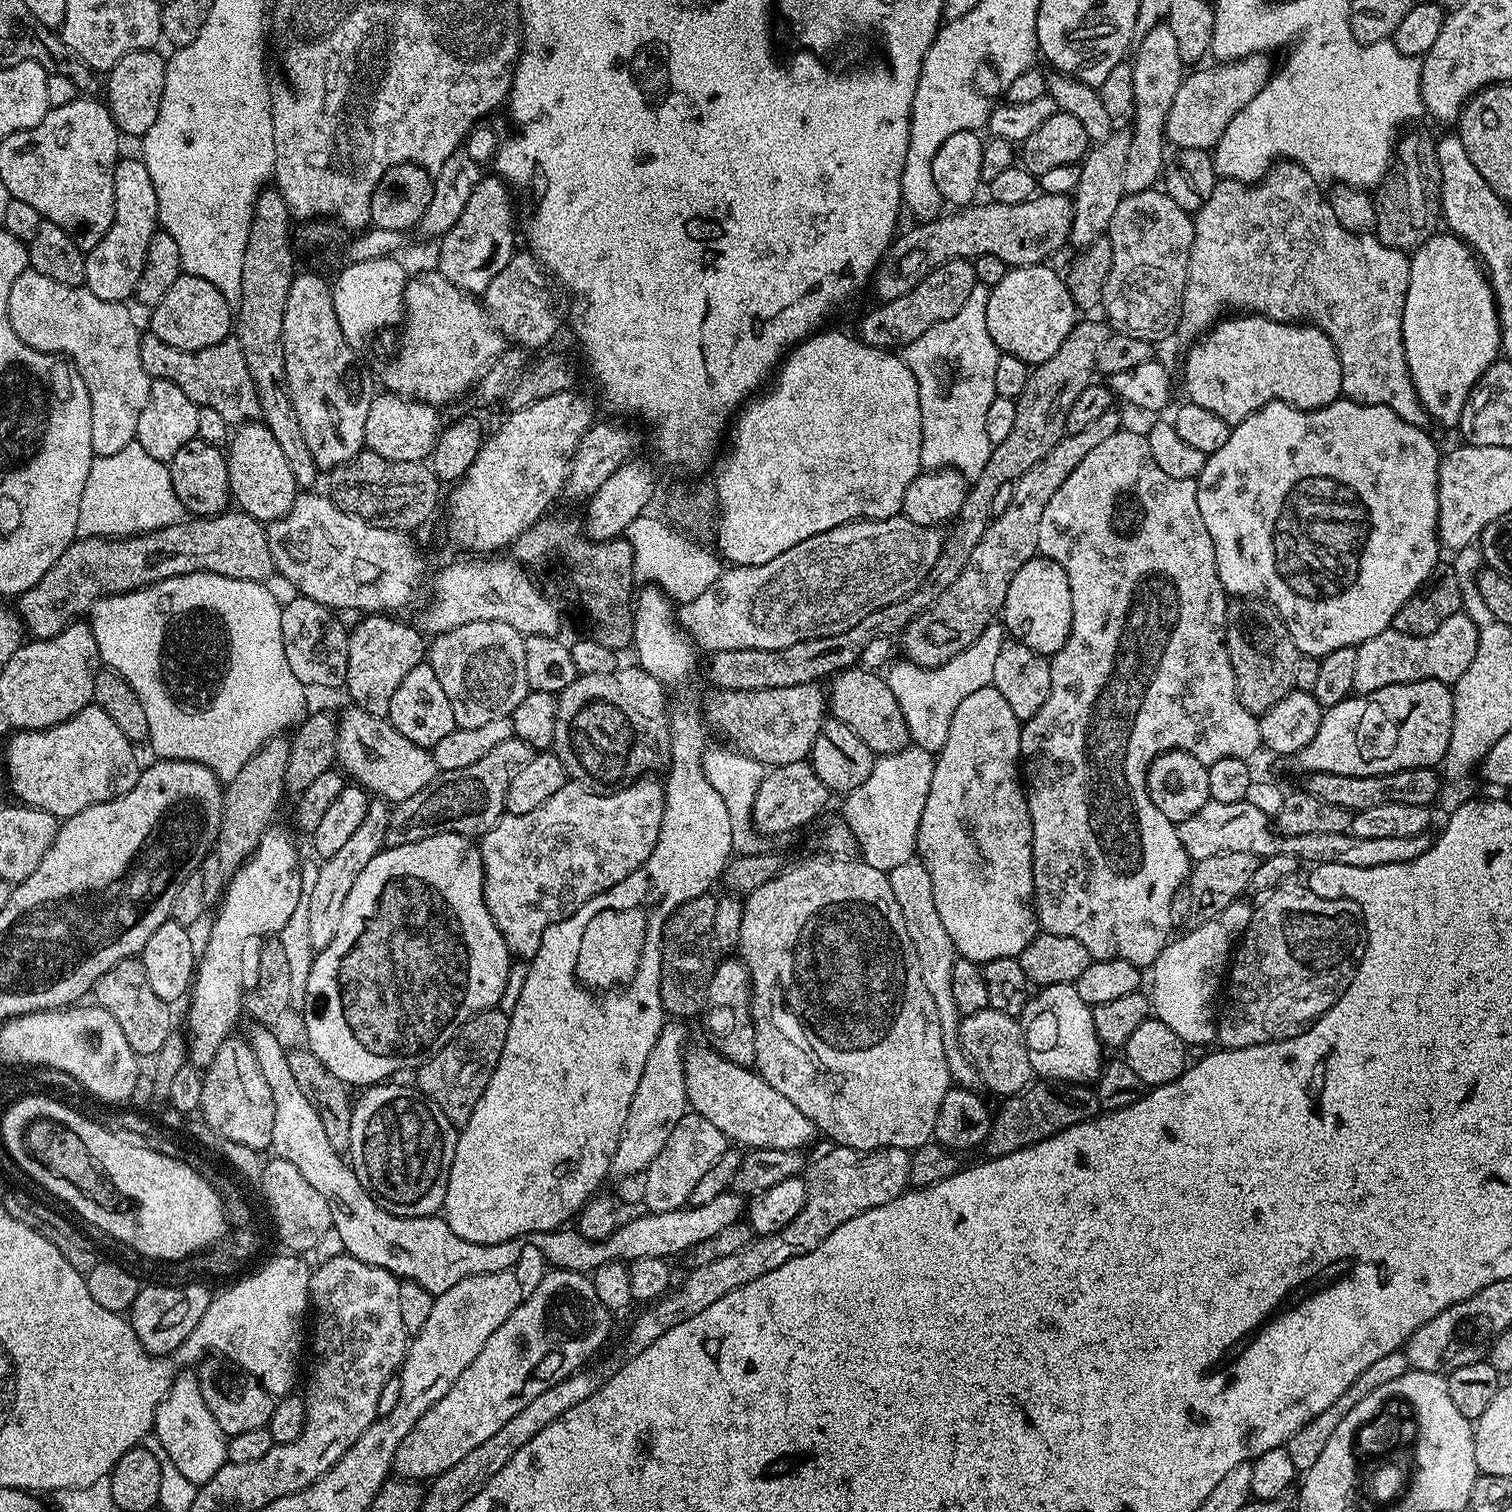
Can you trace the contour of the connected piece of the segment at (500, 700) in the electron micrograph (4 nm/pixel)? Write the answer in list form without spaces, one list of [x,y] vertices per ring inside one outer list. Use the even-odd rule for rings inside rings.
[[[466,622],[454,630],[433,635],[426,652],[426,662],[438,674],[446,698],[450,698],[450,707],[454,710],[454,722],[457,728],[473,728],[485,722],[494,722],[494,718],[511,717],[512,712],[526,698],[530,691],[526,682],[526,646],[525,635],[506,622]]]

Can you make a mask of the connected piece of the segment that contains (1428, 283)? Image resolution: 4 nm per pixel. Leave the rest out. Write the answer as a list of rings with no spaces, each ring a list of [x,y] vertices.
[[[1434,234],[1422,246],[1418,246],[1410,256],[1410,282],[1406,286],[1406,302],[1402,310],[1402,342],[1404,343],[1404,353],[1406,354],[1406,366],[1412,381],[1416,386],[1421,404],[1425,413],[1432,416],[1444,428],[1455,429],[1459,425],[1460,418],[1464,414],[1464,403],[1468,400],[1468,395],[1472,393],[1472,387],[1482,378],[1482,374],[1501,355],[1500,347],[1500,315],[1496,312],[1496,299],[1492,293],[1492,285],[1488,283],[1487,275],[1476,255],[1459,236],[1451,234]]]

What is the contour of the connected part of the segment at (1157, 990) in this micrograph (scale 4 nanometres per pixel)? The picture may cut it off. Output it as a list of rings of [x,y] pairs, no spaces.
[[[1247,899],[1235,900],[1226,910],[1222,910],[1217,916],[1197,923],[1197,928],[1189,927],[1181,940],[1177,938],[1169,939],[1167,946],[1158,954],[1158,958],[1150,966],[1152,972],[1152,992],[1150,991],[1150,1008],[1155,1019],[1166,1022],[1178,1038],[1182,1038],[1185,1046],[1192,1044],[1208,1044],[1216,1040],[1217,1013],[1212,1012],[1212,1003],[1217,1003],[1222,992],[1222,981],[1226,976],[1226,969],[1230,964],[1230,957],[1237,947],[1238,941],[1248,929],[1248,924],[1252,921],[1254,911],[1253,905],[1247,904]]]

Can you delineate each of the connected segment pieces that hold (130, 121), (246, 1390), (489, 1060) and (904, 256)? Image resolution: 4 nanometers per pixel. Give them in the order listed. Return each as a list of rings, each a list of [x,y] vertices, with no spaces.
[[[149,50],[126,54],[126,58],[119,60],[106,74],[108,112],[125,137],[144,137],[158,118],[158,106],[162,106],[162,86],[166,86],[166,60],[158,53]]]
[[[212,1354],[200,1361],[198,1379],[202,1398],[206,1398],[206,1406],[210,1406],[210,1414],[214,1414],[214,1422],[222,1426],[225,1436],[231,1438],[246,1434],[246,1430],[268,1426],[274,1398],[249,1372],[242,1371],[230,1360]]]
[[[497,1006],[487,1008],[474,1018],[467,1020],[459,1030],[450,1037],[425,1064],[420,1065],[414,1072],[414,1084],[425,1096],[429,1096],[450,1118],[450,1122],[463,1126],[474,1114],[474,1106],[478,1098],[486,1090],[490,1078],[494,1074],[494,1066],[498,1066],[498,1058],[502,1058],[502,1046],[506,1046],[506,1030],[508,1029],[509,1013],[503,1012]]]
[[[1037,194],[1031,200],[1018,202],[1018,206],[1006,206],[1005,204],[993,204],[991,202],[973,203],[971,206],[961,207],[959,210],[952,210],[947,214],[941,214],[935,220],[926,220],[917,223],[917,228],[912,228],[909,232],[901,231],[893,239],[888,253],[880,259],[871,277],[871,291],[876,291],[877,301],[883,302],[902,298],[902,294],[910,294],[922,278],[940,264],[947,260],[958,260],[961,258],[975,258],[982,254],[994,254],[994,258],[1002,258],[1002,262],[1014,268],[1025,268],[1028,264],[1038,264],[1047,261],[1047,256],[1052,256],[1065,243],[1069,243],[1072,235],[1072,219],[1074,210],[1072,209],[1072,196],[1046,196]]]

